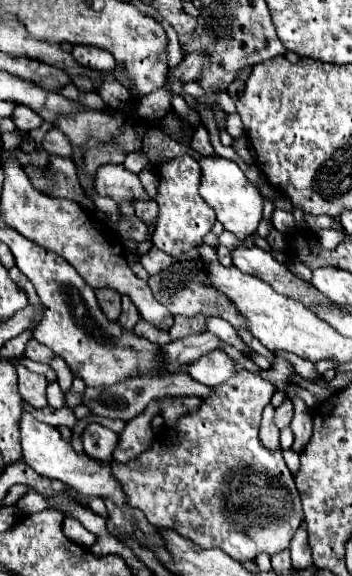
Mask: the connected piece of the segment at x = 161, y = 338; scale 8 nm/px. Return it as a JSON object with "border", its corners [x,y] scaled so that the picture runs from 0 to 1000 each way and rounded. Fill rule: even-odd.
{"border":[[[403,552],[389,559],[378,571],[392,583],[406,583],[435,595],[466,601],[486,594],[480,576],[449,573],[438,564],[406,556]]]}

